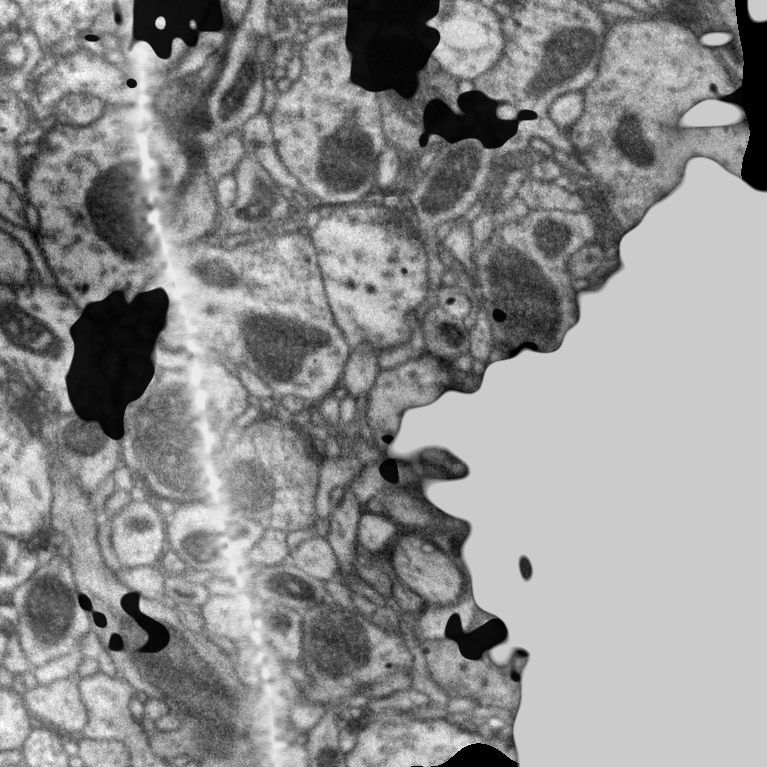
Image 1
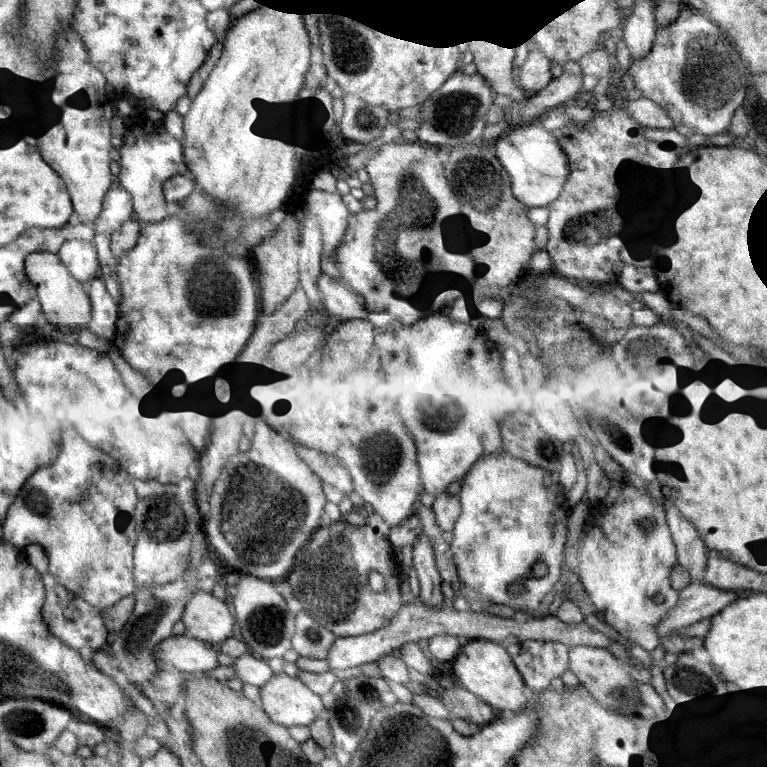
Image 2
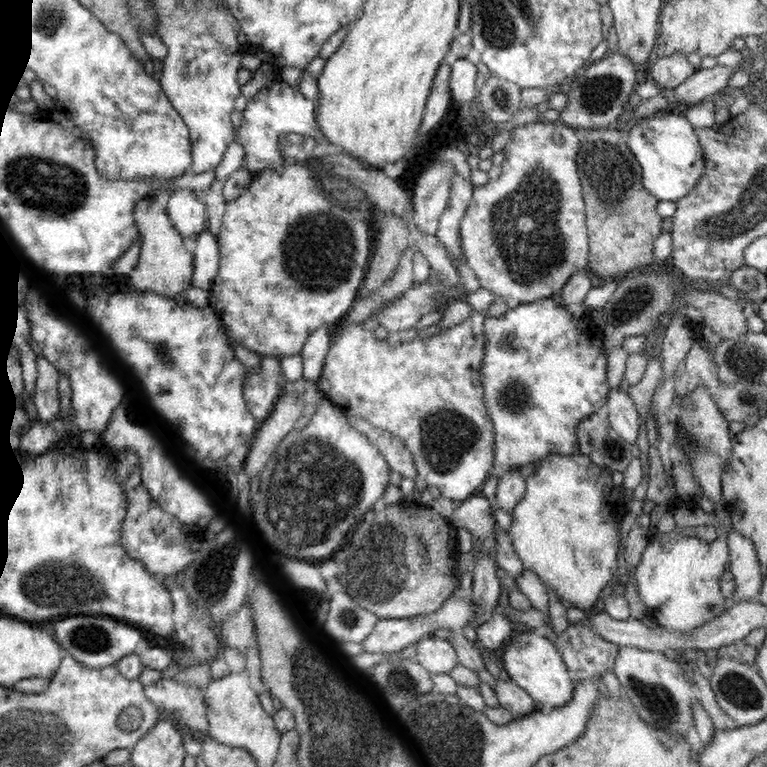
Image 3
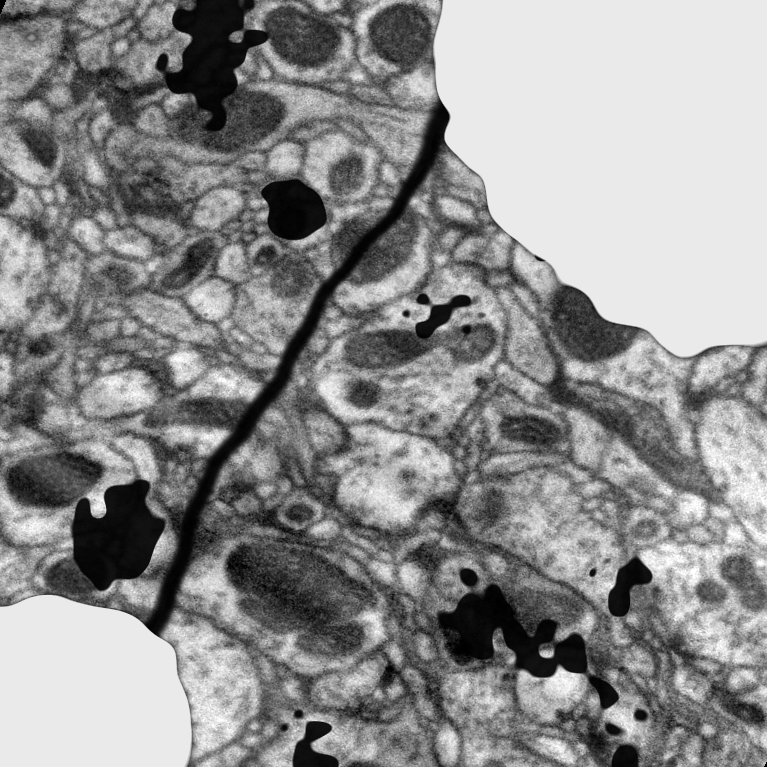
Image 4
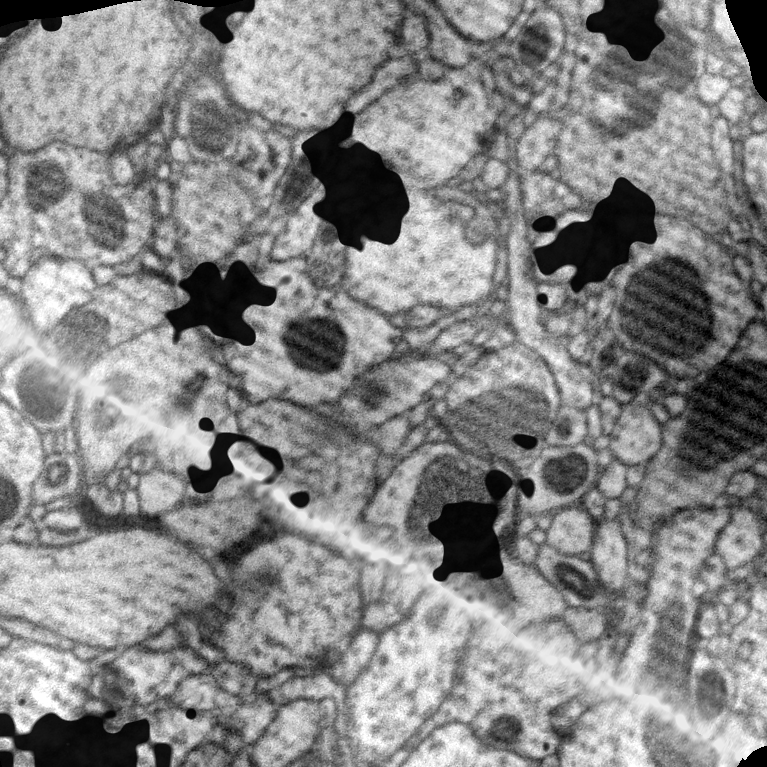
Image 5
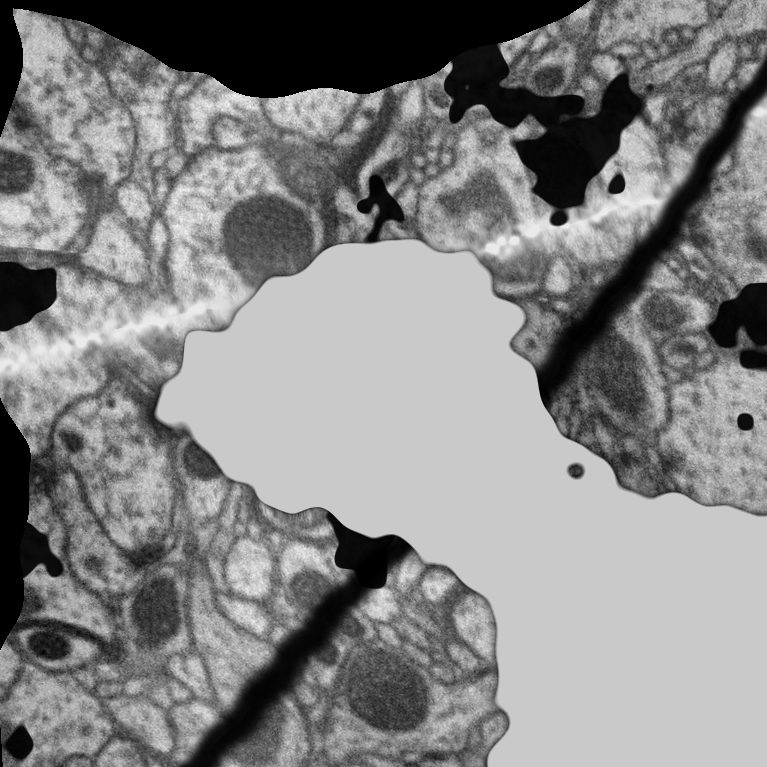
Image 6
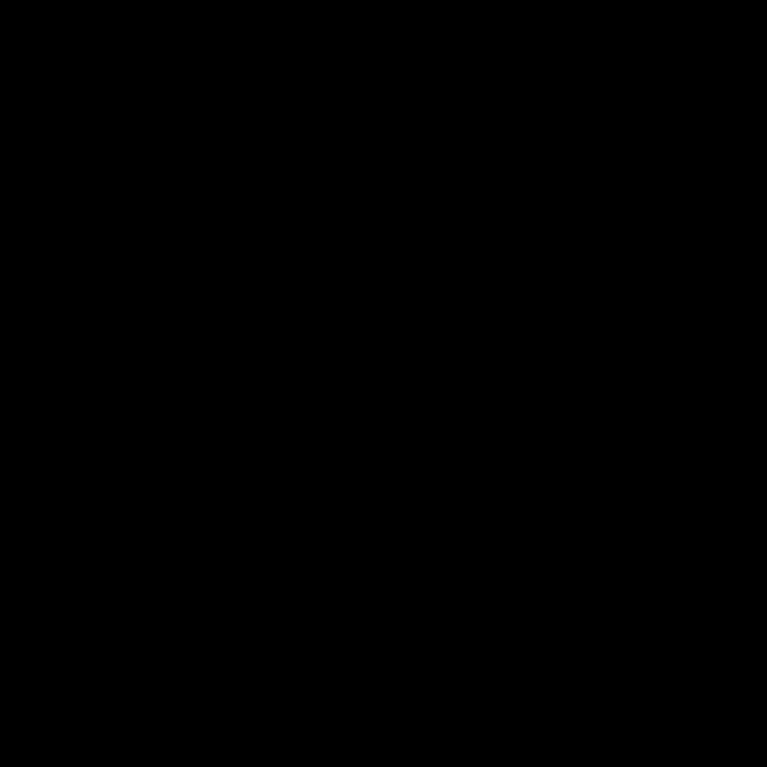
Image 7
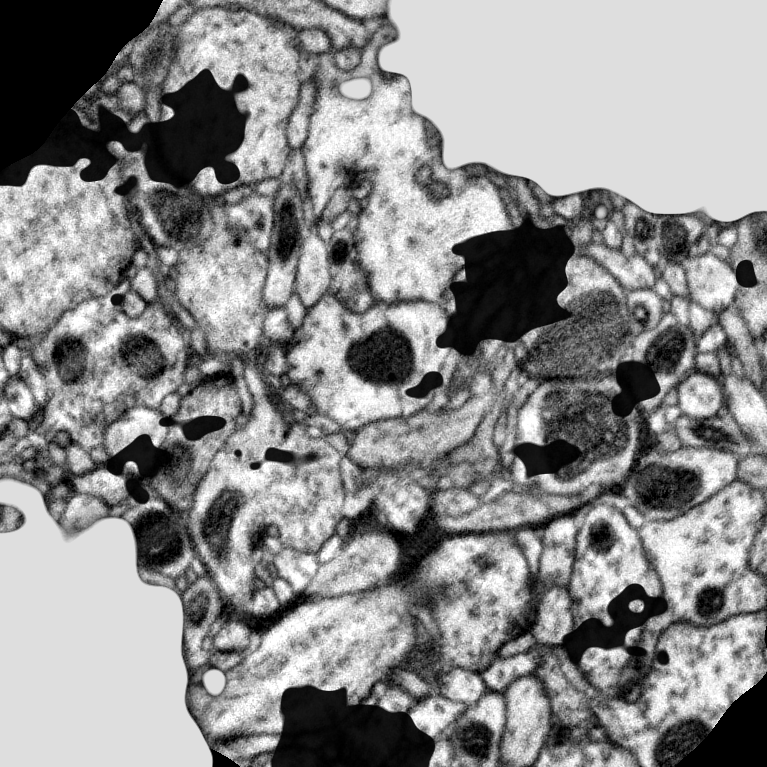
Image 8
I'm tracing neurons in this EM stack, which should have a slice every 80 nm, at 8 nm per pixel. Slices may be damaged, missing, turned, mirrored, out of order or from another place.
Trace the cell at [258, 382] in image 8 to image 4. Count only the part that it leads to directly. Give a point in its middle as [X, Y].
[535, 517]

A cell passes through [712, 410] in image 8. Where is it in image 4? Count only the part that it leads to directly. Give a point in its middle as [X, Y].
[338, 168]

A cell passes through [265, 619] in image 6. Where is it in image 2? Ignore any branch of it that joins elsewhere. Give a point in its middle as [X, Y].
[190, 655]

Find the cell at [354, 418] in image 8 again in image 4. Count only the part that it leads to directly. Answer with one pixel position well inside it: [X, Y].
[385, 479]

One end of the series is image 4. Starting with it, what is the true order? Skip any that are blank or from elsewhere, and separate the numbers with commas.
4, 1, 6, 3, 2, 5, 8

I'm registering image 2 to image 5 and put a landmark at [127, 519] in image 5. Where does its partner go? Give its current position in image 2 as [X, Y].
[302, 173]

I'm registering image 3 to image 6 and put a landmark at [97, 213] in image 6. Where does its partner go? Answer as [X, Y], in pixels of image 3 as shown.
[148, 231]

